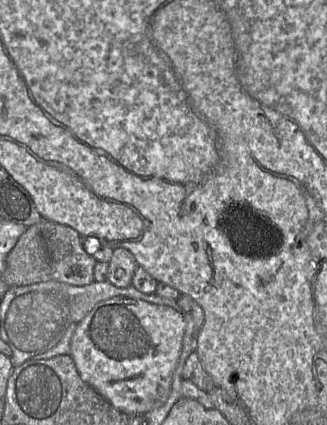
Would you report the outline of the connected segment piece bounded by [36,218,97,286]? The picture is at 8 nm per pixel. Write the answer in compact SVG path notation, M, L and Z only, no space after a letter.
M44 218L36 226L47 245L52 280L74 286L94 282L93 269L97 261L84 250L75 229Z

